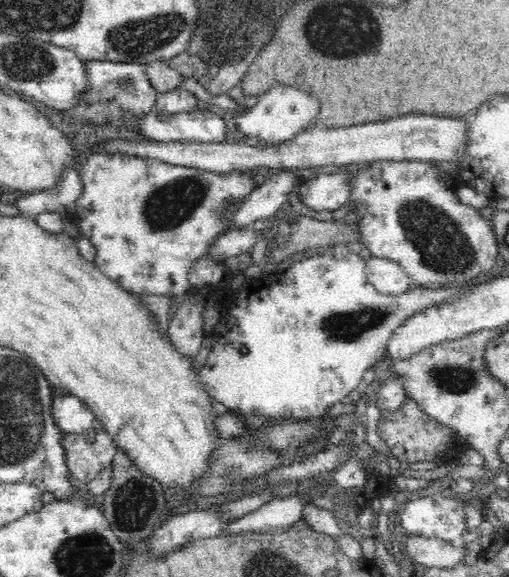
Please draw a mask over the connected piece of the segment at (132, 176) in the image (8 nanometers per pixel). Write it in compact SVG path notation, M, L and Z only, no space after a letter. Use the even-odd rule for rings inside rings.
M96 152L87 158L87 162L84 162L79 169L80 180L82 180L82 195L76 203L76 213L72 213L70 217L78 219L78 225L80 226L80 237L88 238L92 241L92 244L96 246L95 265L102 273L106 274L112 281L115 281L120 287L126 291L132 293L139 293L140 295L184 295L188 292L192 285L188 281L188 274L190 268L199 257L207 254L209 248L214 242L218 233L226 231L228 227L232 226L227 219L223 219L223 215L226 212L231 212L235 205L249 193L256 190L260 181L257 177L249 174L248 171L230 171L228 173L212 173L211 171L198 171L198 169L190 169L190 167L176 167L176 165L168 165L168 163L162 163L158 159L154 158L140 158L138 156L132 156L128 154L106 154L106 152Z

